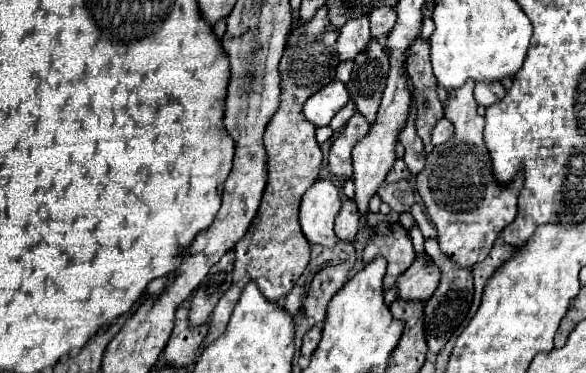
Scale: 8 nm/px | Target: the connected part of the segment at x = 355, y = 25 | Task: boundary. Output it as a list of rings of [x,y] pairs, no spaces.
[[[358,17],[348,21],[338,37],[338,53],[344,59],[354,59],[358,53],[362,53],[370,43],[370,19]]]

